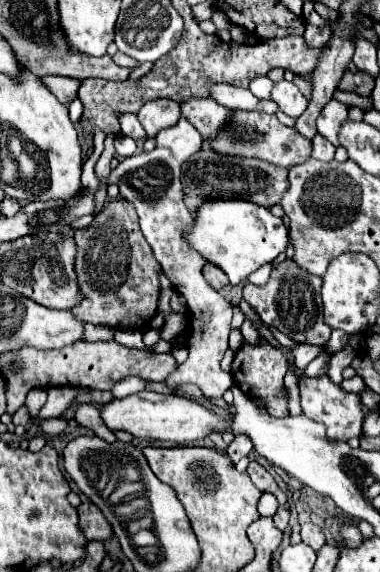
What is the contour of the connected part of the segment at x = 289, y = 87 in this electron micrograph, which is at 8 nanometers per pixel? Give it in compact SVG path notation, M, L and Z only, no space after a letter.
M282 79L274 85L270 99L278 105L280 111L284 111L286 115L290 115L294 119L300 117L300 113L304 113L306 105L308 105L308 99L298 91L298 87L286 79Z

